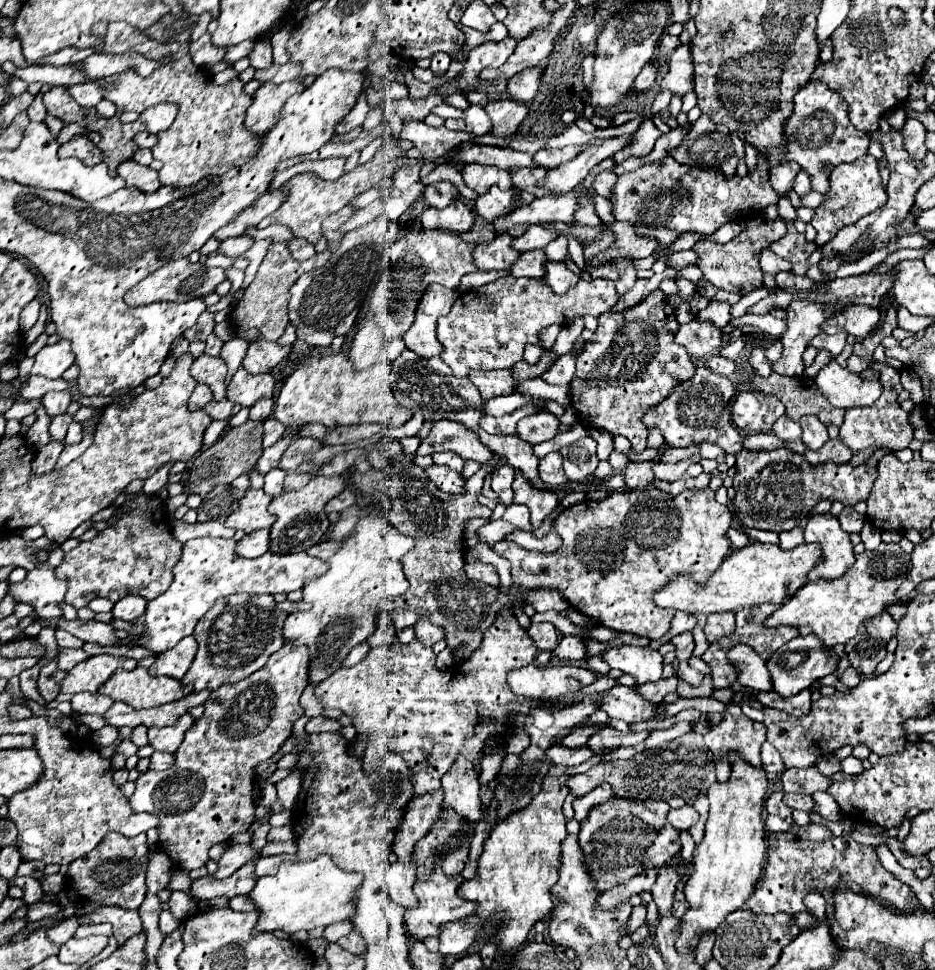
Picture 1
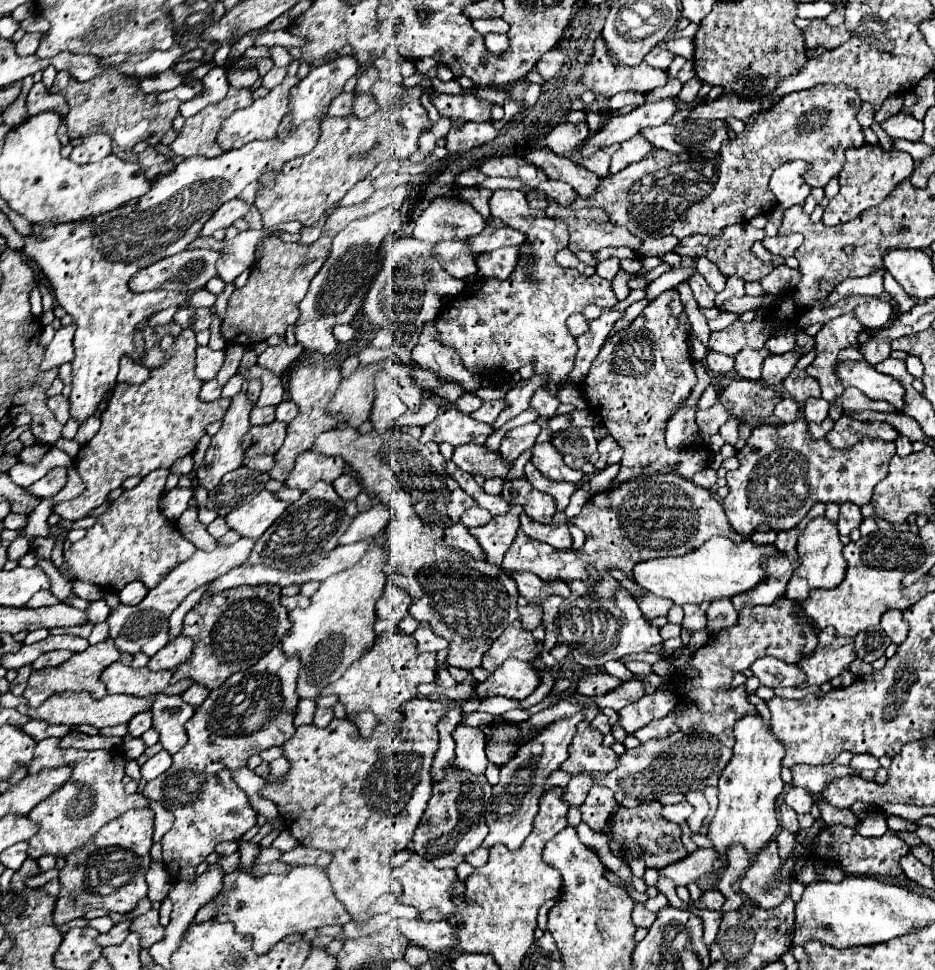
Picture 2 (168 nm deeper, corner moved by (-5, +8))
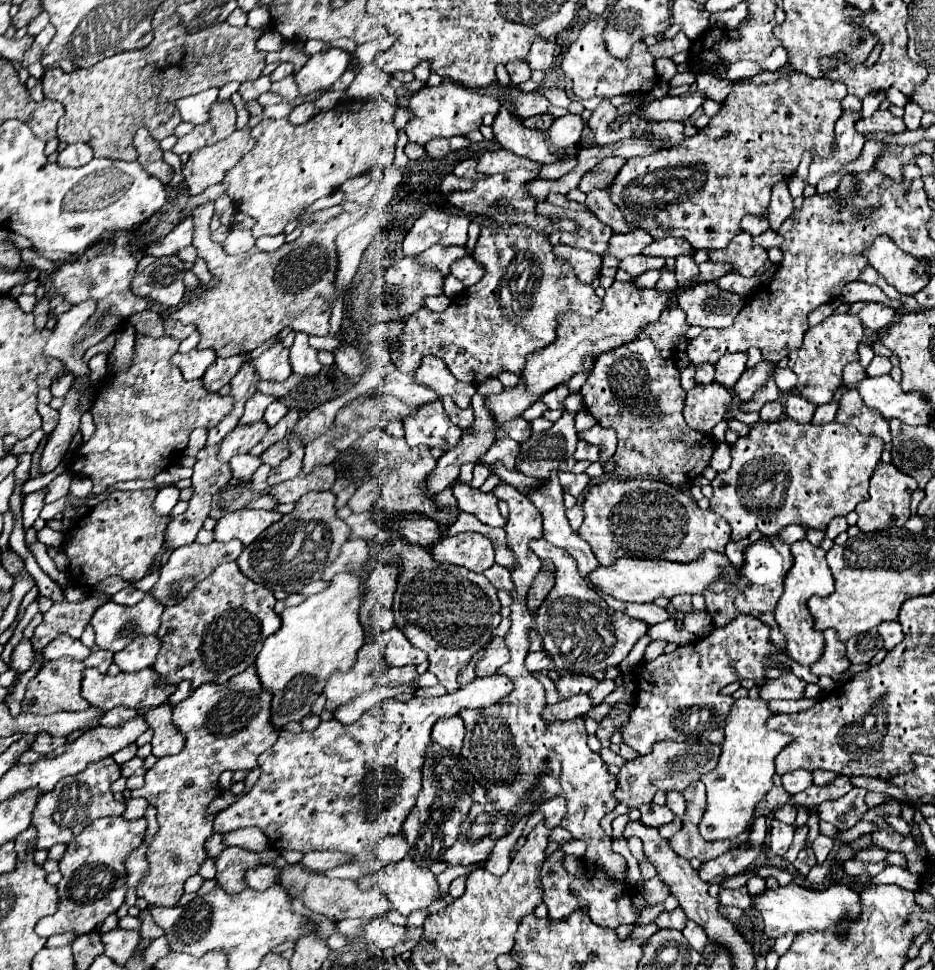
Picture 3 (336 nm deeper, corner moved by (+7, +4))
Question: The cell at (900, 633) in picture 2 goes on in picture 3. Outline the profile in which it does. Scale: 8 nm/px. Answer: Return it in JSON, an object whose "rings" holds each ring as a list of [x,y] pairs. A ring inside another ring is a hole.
{"rings":[[[892,620],[892,622],[882,622],[882,624],[878,626],[878,634],[882,636],[886,650],[892,650],[896,644],[902,642],[902,626],[900,626],[900,622],[896,622],[896,620]]]}

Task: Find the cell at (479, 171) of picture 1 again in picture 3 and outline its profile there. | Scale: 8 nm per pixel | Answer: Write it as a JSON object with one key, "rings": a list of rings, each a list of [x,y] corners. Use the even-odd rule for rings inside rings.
{"rings":[[[494,150],[494,152],[488,152],[484,154],[480,160],[478,160],[478,172],[480,174],[498,174],[498,172],[512,172],[516,168],[526,168],[530,172],[540,172],[540,166],[538,162],[532,162],[524,156],[518,156],[510,150]]]}

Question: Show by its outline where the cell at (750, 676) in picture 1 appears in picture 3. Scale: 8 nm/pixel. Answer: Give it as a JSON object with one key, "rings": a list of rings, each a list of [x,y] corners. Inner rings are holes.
{"rings":[[[786,672],[776,680],[766,680],[760,686],[760,698],[762,700],[772,700],[772,698],[798,700],[804,696],[804,688],[806,688],[806,682],[802,678],[796,678],[792,672]]]}

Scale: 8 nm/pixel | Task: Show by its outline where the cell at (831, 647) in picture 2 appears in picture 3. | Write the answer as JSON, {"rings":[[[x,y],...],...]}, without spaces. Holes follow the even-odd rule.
{"rings":[[[824,630],[822,634],[826,640],[826,646],[824,646],[820,660],[810,666],[810,672],[814,676],[836,676],[836,674],[848,670],[850,662],[848,662],[846,652],[844,652],[844,642],[840,642],[836,638],[834,630]]]}

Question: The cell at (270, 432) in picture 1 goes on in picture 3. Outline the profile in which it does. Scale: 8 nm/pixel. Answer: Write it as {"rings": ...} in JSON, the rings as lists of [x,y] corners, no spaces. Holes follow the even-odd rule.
{"rings":[[[274,400],[274,402],[266,408],[266,412],[264,412],[264,420],[266,420],[268,426],[272,426],[272,424],[276,424],[286,412],[288,412],[288,408],[286,408],[280,400]]]}

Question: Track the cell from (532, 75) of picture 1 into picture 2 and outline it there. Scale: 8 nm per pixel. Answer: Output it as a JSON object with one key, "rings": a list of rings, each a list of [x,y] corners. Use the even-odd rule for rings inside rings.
{"rings":[[[554,48],[554,50],[550,50],[548,54],[542,56],[542,60],[536,64],[536,68],[538,68],[538,72],[544,76],[544,80],[550,80],[550,78],[560,70],[562,60],[564,60],[562,50],[560,50],[560,48]]]}

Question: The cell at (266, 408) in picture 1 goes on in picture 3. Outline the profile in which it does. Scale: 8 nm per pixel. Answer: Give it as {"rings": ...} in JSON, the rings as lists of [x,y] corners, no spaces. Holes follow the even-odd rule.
{"rings":[[[264,420],[246,424],[246,426],[236,426],[222,442],[220,446],[220,458],[230,460],[234,454],[246,454],[252,446],[256,446],[268,430],[268,424]]]}

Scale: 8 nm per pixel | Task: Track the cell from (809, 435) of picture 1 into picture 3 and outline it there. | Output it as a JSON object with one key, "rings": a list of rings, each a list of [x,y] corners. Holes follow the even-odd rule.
{"rings":[[[790,394],[786,400],[786,414],[800,424],[810,422],[814,418],[814,410],[816,408],[810,402],[806,402],[806,398],[802,398],[798,394]]]}

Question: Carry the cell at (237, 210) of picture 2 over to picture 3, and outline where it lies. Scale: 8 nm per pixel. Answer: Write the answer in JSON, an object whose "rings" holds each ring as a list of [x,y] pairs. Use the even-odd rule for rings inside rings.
{"rings":[[[188,218],[182,224],[178,224],[166,238],[162,238],[160,242],[148,246],[146,254],[152,254],[152,256],[170,256],[170,254],[176,254],[182,248],[190,246],[192,238],[194,238],[194,220]]]}

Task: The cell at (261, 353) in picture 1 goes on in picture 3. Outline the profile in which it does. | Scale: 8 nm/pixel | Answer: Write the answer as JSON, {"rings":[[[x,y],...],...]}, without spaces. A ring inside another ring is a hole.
{"rings":[[[280,342],[268,348],[264,354],[260,354],[256,360],[252,360],[252,364],[258,378],[264,378],[264,380],[284,382],[292,374],[292,368],[288,362],[288,348],[284,348]]]}

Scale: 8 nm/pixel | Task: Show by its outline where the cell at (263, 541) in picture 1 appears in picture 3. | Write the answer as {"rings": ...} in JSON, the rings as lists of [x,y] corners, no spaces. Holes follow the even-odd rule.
{"rings":[[[146,592],[146,596],[134,604],[134,606],[120,606],[120,604],[114,604],[112,600],[106,602],[104,606],[100,606],[96,610],[96,614],[92,616],[92,626],[96,630],[96,644],[104,650],[112,650],[112,652],[120,652],[124,650],[136,636],[144,634],[144,636],[152,636],[158,632],[158,626],[160,626],[160,616],[162,616],[162,602],[158,602],[154,598],[152,592]]]}

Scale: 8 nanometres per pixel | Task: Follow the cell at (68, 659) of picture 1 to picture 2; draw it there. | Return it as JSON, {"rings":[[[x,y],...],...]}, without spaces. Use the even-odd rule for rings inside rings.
{"rings":[[[54,650],[54,652],[44,652],[34,664],[32,668],[34,670],[40,670],[40,668],[48,668],[48,666],[60,666],[64,660],[68,660],[72,656],[72,652],[68,650]]]}

